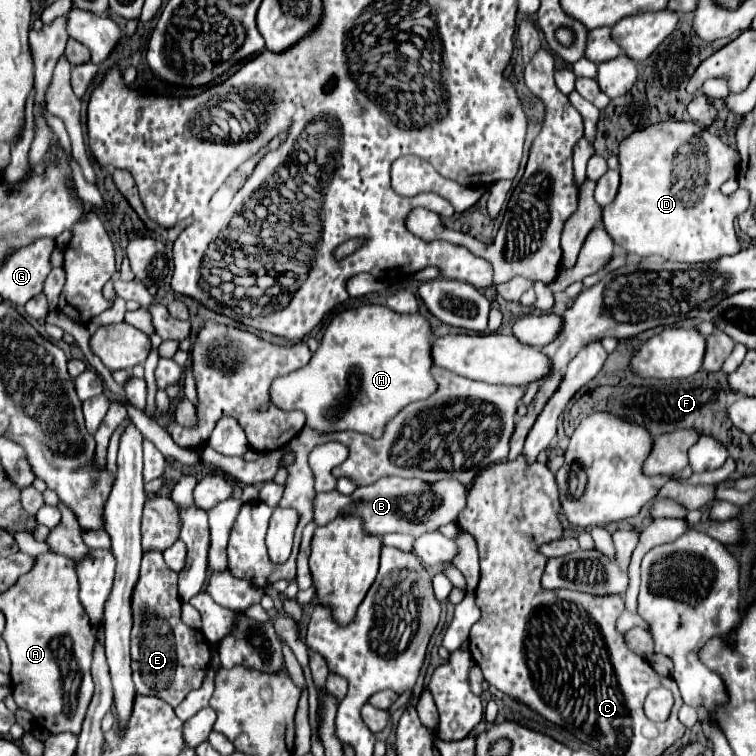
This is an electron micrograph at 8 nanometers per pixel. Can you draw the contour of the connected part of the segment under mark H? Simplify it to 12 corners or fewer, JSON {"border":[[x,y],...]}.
{"border":[[342,311],[272,403],[306,425],[382,437],[428,399],[432,325]]}

